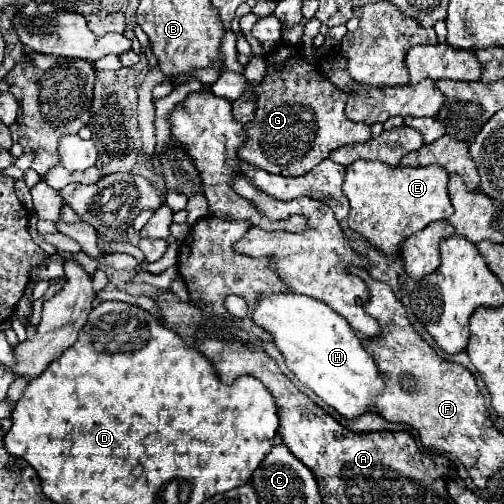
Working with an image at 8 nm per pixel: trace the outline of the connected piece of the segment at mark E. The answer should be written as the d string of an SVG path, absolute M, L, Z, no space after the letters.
M354 161L346 167L346 177L342 185L344 195L350 201L350 215L348 225L350 229L362 233L370 245L376 245L388 255L396 255L400 251L402 241L430 225L438 219L448 219L452 215L452 203L448 197L448 173L440 165L428 165L428 167L390 167L380 161Z

